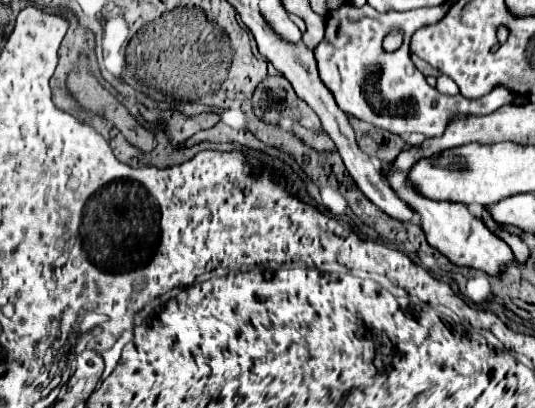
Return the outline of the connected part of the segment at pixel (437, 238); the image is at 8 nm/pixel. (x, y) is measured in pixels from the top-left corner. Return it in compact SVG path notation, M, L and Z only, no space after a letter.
M387 171L385 175L387 175L387 181L389 181L391 189L395 191L395 195L399 199L403 199L419 215L419 223L421 223L421 229L427 235L427 241L435 249L439 249L445 257L449 257L451 263L473 267L473 269L485 271L489 275L499 275L501 267L505 267L513 261L513 253L511 253L509 245L505 241L501 241L495 233L491 233L487 229L487 225L477 215L473 215L469 211L467 205L453 203L453 201L435 201L435 199L429 199L429 197L421 195L409 183L407 173Z

